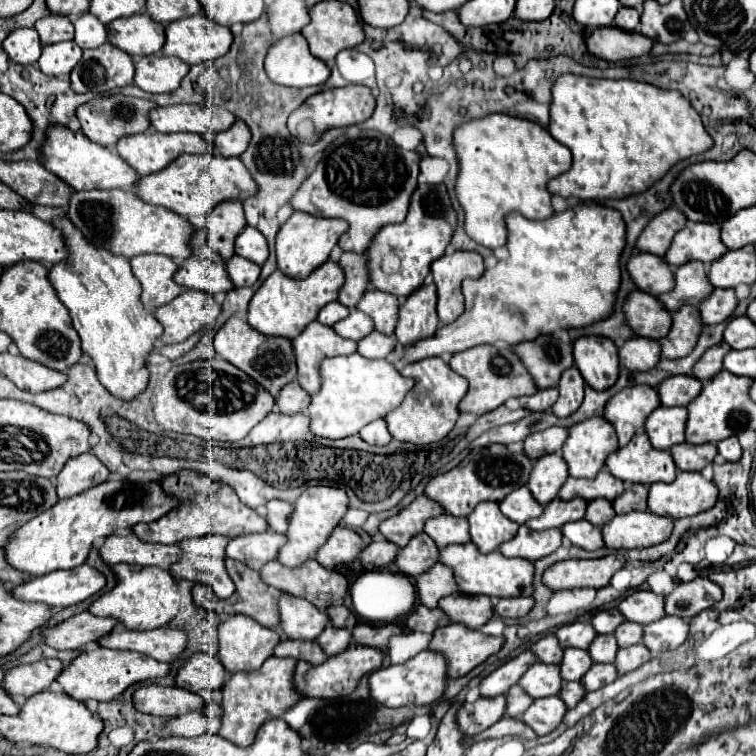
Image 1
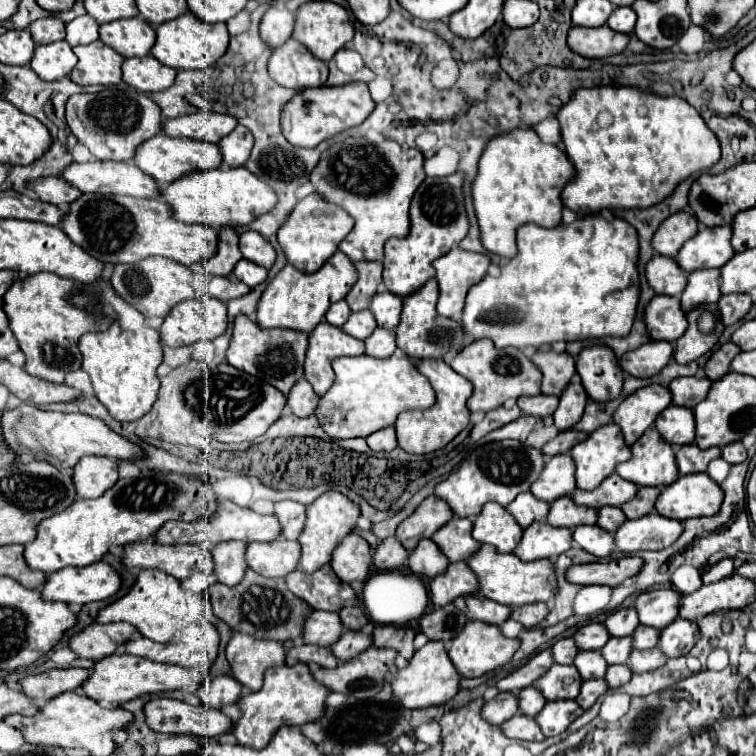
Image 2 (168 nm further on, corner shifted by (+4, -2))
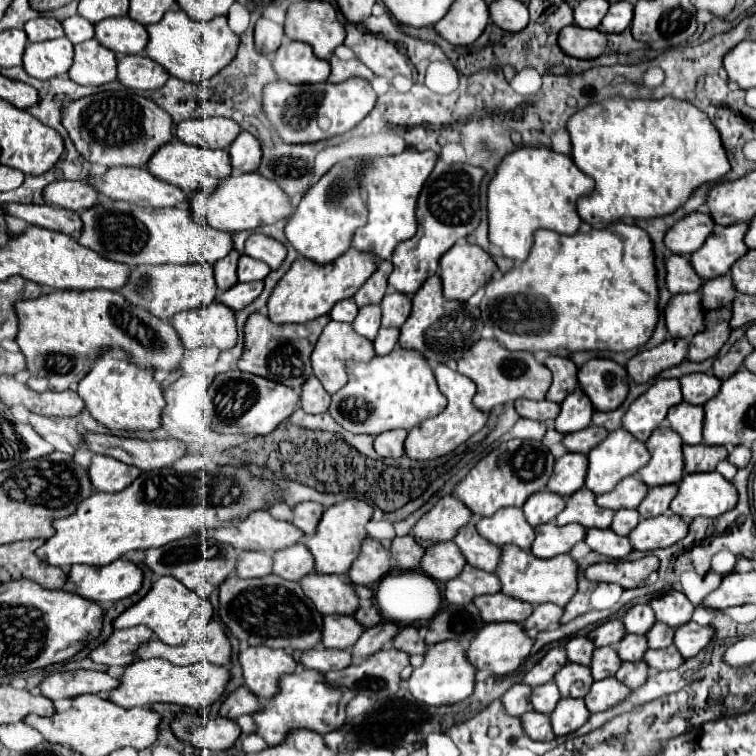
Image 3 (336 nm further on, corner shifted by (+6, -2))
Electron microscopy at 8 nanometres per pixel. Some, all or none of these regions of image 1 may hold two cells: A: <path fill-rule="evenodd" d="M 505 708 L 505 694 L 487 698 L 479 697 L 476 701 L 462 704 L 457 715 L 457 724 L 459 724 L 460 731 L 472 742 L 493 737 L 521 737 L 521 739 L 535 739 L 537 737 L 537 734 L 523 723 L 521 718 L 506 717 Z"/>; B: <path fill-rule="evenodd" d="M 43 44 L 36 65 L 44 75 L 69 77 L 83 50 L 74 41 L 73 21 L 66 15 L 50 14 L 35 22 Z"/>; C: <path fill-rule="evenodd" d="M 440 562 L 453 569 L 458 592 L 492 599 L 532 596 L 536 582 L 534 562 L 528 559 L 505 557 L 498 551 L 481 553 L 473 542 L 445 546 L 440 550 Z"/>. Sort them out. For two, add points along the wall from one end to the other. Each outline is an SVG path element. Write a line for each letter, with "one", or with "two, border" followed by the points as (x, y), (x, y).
A: two, border (504, 716), (478, 732), (470, 740)
B: two, border (73, 40), (58, 42), (43, 44)
C: one

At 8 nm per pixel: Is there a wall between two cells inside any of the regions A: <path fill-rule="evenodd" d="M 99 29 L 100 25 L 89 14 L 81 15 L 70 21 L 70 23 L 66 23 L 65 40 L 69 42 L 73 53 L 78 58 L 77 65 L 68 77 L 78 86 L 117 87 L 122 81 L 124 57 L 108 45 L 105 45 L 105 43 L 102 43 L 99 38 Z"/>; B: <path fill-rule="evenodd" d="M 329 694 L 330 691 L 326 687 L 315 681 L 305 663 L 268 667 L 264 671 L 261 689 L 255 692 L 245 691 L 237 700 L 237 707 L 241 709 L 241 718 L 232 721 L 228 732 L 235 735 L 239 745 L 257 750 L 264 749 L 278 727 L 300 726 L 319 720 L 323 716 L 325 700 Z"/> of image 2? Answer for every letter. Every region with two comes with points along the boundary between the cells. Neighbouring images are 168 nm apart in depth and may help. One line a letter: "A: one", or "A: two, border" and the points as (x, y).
A: two, border (99, 40), (93, 40), (87, 44), (77, 44), (72, 48)
B: one

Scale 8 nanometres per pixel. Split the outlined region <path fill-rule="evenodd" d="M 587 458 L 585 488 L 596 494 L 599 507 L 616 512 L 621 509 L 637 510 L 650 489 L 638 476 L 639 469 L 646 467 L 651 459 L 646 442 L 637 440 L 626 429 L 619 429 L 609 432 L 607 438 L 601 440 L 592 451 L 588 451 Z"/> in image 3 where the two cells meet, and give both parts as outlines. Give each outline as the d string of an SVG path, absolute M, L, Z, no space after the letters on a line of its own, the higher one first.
M626 429L609 432L607 438L592 451L588 451L588 471L585 479L585 488L596 495L613 491L622 479L630 475L638 474L639 469L646 467L651 459L651 453L647 450L646 442L641 442L633 437Z
M638 474L625 477L613 488L613 491L596 495L599 507L619 511L621 509L638 509L639 504L647 497L650 487L645 484Z

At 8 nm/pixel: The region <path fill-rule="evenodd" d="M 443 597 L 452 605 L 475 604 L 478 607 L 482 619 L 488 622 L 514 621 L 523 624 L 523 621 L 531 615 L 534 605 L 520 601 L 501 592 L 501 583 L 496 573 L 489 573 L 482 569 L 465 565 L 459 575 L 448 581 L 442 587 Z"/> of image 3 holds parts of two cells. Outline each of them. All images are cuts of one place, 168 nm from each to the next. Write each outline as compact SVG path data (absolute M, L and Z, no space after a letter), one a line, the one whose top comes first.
M465 565L459 575L442 587L443 597L452 605L468 605L480 595L501 592L501 583L496 573Z
M500 592L480 595L472 604L478 607L478 611L486 623L514 621L523 624L534 608L531 603L520 601Z

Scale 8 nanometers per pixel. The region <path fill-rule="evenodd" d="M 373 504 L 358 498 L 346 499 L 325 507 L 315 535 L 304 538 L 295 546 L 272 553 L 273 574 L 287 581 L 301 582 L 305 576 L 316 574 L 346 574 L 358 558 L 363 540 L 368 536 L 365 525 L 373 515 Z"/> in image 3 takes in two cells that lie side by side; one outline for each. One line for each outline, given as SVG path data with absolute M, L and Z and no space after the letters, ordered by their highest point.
M358 498L346 499L325 507L315 535L304 538L303 542L315 560L316 574L346 574L358 558L363 540L368 536L365 525L373 515L373 504Z
M304 542L272 553L273 574L287 581L301 582L315 572L315 560Z

